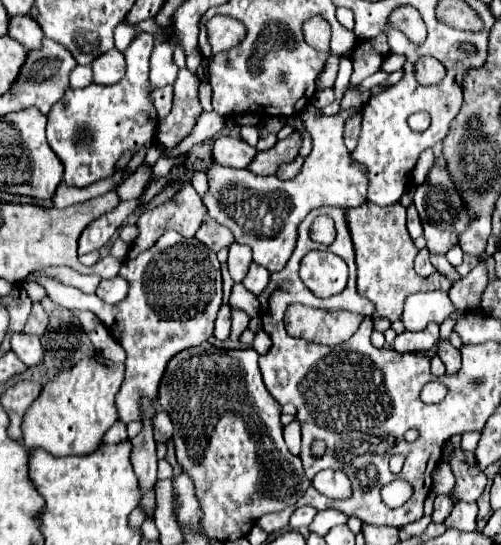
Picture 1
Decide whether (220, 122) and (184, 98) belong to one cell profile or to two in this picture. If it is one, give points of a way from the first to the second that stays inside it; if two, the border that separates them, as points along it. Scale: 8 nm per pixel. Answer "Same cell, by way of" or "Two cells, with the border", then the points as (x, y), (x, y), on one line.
Two cells, with the border (166, 149), (175, 148), (182, 140), (190, 136), (198, 118), (205, 111)

